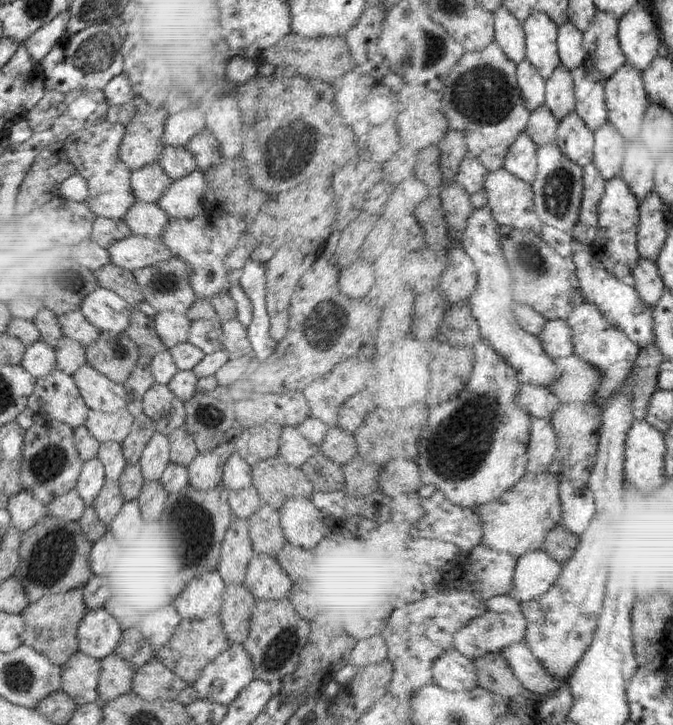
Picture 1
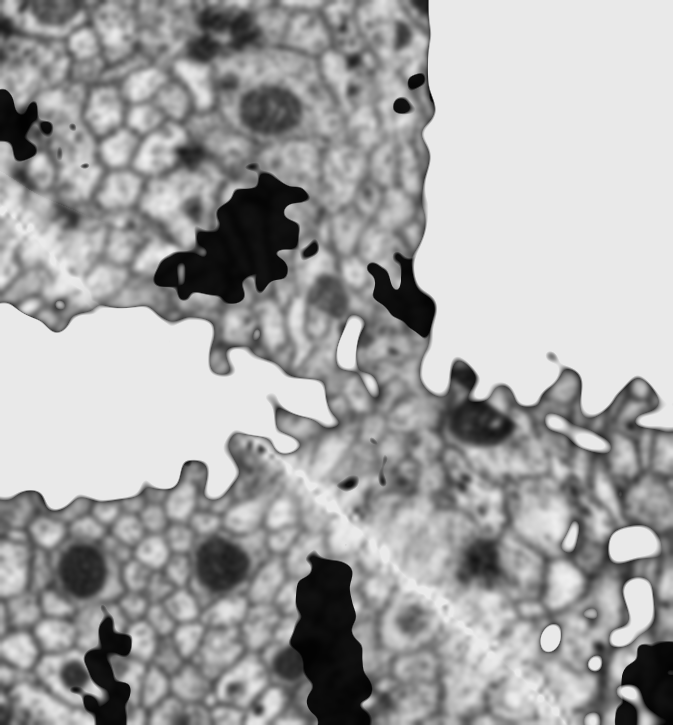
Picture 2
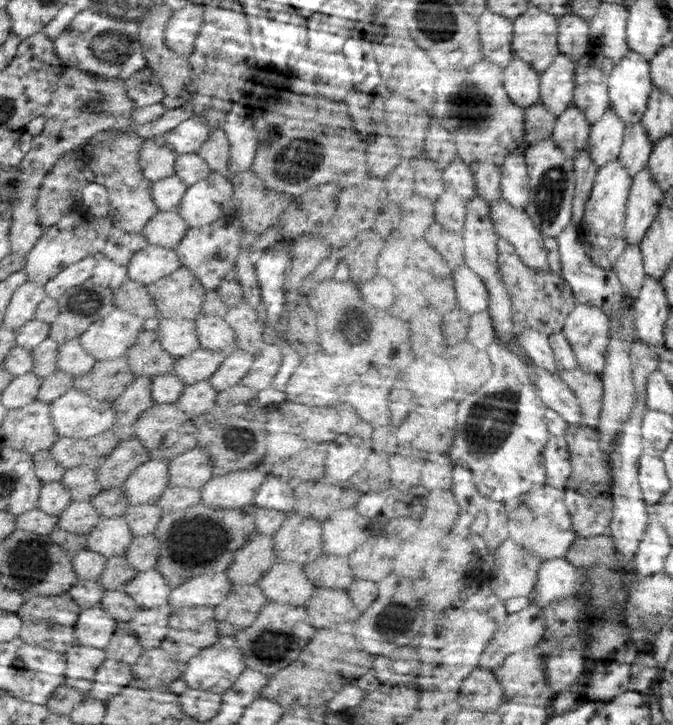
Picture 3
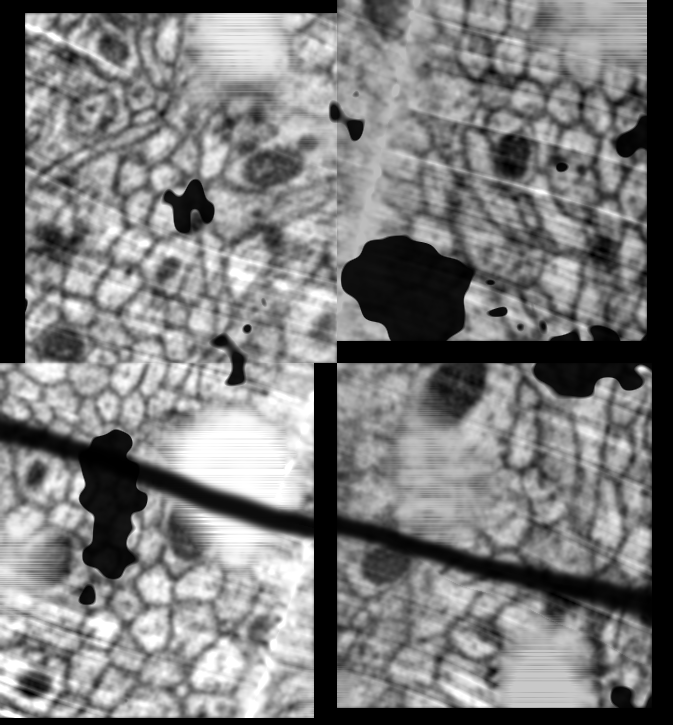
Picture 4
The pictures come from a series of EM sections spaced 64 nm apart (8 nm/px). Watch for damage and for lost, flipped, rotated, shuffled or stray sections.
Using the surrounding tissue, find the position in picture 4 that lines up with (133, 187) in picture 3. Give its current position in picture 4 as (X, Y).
(107, 200)

